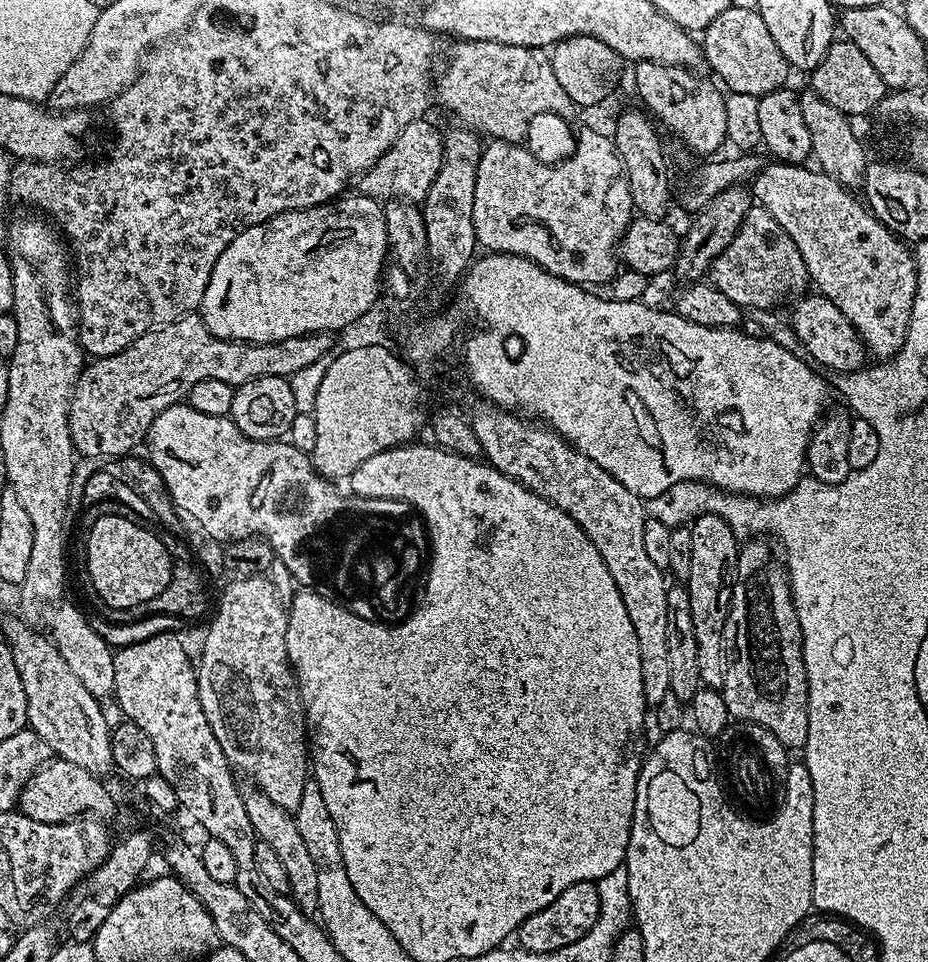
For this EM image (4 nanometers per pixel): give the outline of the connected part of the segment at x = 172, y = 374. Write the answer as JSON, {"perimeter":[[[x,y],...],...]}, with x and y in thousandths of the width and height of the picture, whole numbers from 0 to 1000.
{"perimeter":[[[213,326],[164,341],[136,364],[92,377],[73,417],[78,465],[91,474],[137,474],[156,460],[166,435],[185,420],[195,419],[212,397],[235,393],[235,397],[258,401],[288,391],[314,393],[321,385],[355,369],[358,353],[355,346],[339,345],[294,358],[262,358],[260,353],[240,353],[226,347]]]}

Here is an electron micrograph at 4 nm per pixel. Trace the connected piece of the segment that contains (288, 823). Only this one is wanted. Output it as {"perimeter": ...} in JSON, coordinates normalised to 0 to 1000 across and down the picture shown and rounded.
{"perimeter":[[[267,817],[267,820],[264,818],[261,826],[265,847],[269,850],[269,859],[274,859],[277,873],[287,875],[287,879],[292,879],[295,883],[295,889],[308,903],[308,913],[313,913],[315,922],[313,928],[315,935],[328,948],[339,949],[343,945],[343,913],[347,904],[338,896],[338,892],[334,892],[334,887],[321,867],[318,847],[307,843],[297,834],[291,834],[291,830],[287,830],[284,823],[275,817]]]}

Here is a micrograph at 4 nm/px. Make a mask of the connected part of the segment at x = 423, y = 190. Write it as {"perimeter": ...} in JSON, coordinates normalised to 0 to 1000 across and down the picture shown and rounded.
{"perimeter":[[[458,123],[442,127],[442,131],[438,131],[438,135],[429,139],[425,152],[420,152],[420,156],[416,156],[416,160],[407,164],[407,168],[398,179],[387,184],[387,199],[391,203],[411,210],[455,210],[459,206],[463,193],[468,193],[468,185],[472,185],[472,177],[478,167],[478,143],[475,134],[470,134],[463,126],[464,124]]]}

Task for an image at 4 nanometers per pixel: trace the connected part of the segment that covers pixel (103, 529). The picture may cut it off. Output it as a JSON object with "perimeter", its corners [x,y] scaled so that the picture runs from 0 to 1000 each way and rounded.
{"perimeter":[[[108,536],[95,553],[95,603],[112,628],[122,634],[162,626],[179,613],[188,585],[181,569],[162,551],[140,543],[134,536]]]}

